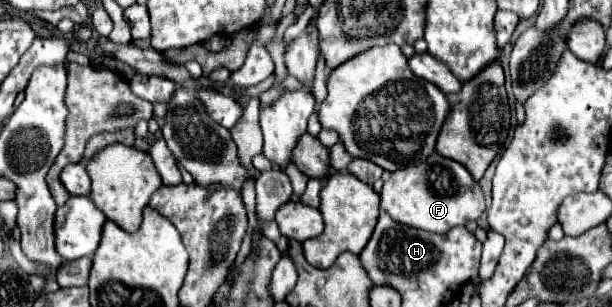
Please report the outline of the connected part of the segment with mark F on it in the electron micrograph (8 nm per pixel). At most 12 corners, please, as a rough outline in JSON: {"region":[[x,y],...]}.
{"region":[[432,153],[390,175],[380,209],[432,233],[486,209],[466,167]]}

